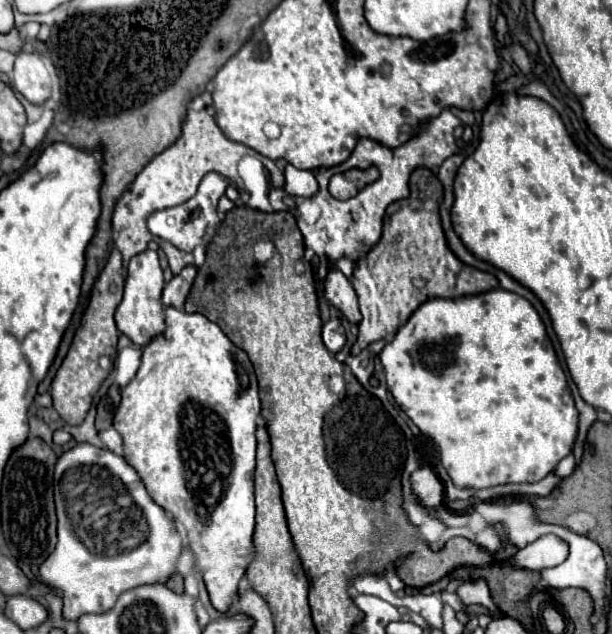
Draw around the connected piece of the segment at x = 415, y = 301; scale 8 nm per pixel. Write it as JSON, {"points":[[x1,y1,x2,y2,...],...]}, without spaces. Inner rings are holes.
{"points":[[419,167,417,171,413,175,419,177,419,181,413,181,413,187,415,183,419,185,419,189,413,189,413,199,417,201,397,201,391,205,391,217,385,219,379,243,365,255,365,259,357,261,353,271,353,287,363,315,357,343,351,349,353,353,359,353,373,341,395,335,397,329,407,323,409,315,429,299,479,295,499,287,491,273,483,273,461,263,447,247,439,219,443,185,429,169]]}

